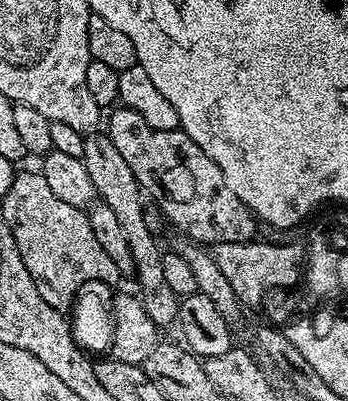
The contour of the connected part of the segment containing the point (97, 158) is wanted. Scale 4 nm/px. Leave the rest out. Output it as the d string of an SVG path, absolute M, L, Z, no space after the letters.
M94 130L86 136L84 142L84 154L82 155L84 170L88 170L88 178L92 178L92 184L101 203L108 206L108 210L116 213L120 222L120 230L124 230L124 238L128 238L128 250L132 250L132 262L134 263L133 275L138 276L138 284L142 287L140 299L148 318L158 325L159 329L173 325L178 319L179 297L168 286L164 278L164 266L162 265L163 249L158 248L154 236L150 233L150 224L146 221L146 212L142 209L143 193L138 187L136 174L132 174L132 166L120 158L120 150L112 146L112 138L102 130Z

